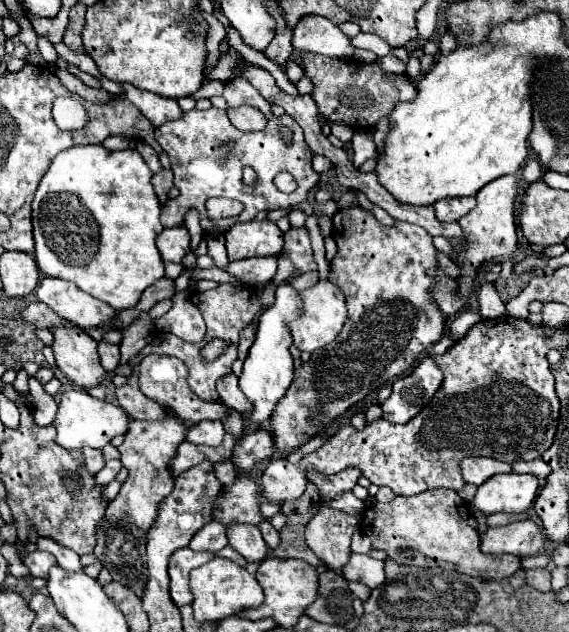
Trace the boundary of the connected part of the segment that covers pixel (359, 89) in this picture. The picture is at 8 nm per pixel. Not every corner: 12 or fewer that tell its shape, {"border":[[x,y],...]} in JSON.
{"border":[[305,53],[322,116],[370,128],[416,98],[406,74]]}

